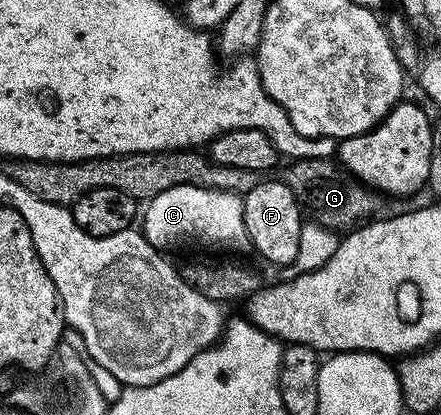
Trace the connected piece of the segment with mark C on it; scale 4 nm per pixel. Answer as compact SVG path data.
M175 186L148 200L141 213L141 232L160 251L189 239L225 251L249 251L251 238L244 221L243 198L237 192L201 186Z

